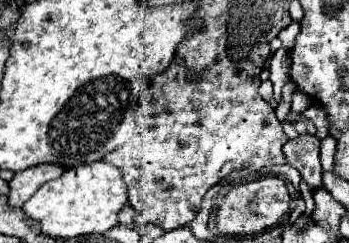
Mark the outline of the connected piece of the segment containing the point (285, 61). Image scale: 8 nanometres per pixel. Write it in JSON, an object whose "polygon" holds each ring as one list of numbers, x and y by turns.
{"polygon":[[279,48,277,52,273,52,273,56,269,60,269,74,271,74,269,80,273,82,277,102,281,100,283,84,289,80,289,64,291,64,291,56,289,56,287,48]]}

